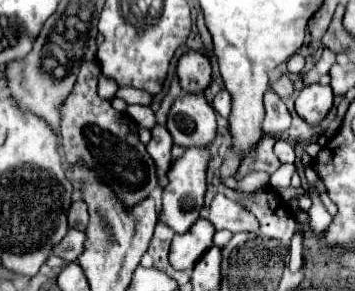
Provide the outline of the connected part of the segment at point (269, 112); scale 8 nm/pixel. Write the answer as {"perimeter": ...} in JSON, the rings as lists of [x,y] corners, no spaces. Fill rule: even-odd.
{"perimeter":[[[268,89],[268,93],[264,95],[264,103],[266,103],[266,117],[262,122],[264,131],[282,132],[291,125],[291,115],[286,109],[286,105],[282,103],[282,99]]]}

